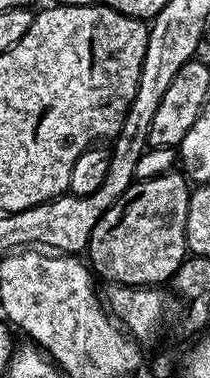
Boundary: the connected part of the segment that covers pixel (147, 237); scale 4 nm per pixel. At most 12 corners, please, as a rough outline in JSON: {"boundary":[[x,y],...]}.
{"boundary":[[191,182],[134,184],[88,246],[99,278],[158,287],[188,256]]}

